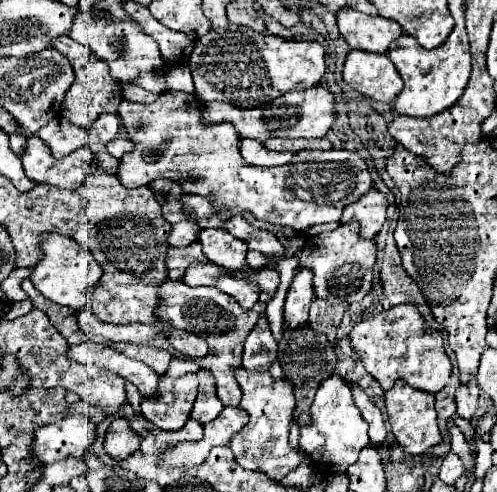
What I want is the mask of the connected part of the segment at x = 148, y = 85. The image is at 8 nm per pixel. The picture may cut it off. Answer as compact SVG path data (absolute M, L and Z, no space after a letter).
M142 73L138 85L152 91L152 93L162 93L166 89L164 75L160 75L160 73Z

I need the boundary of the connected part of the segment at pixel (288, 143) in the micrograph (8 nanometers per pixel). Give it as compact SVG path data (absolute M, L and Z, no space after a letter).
M266 139L262 141L272 151L302 151L302 149L332 149L332 143L324 139Z

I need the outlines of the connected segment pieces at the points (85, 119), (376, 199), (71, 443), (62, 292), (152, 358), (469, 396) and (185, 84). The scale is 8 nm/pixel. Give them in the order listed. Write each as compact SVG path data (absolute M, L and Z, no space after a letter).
M58 37L52 41L52 47L56 47L62 55L66 55L74 67L74 75L76 81L72 83L72 87L66 91L66 97L62 101L62 117L66 117L70 123L82 127L82 129L90 129L90 125L94 123L94 119L100 113L118 113L118 105L122 101L122 87L118 81L114 81L108 75L108 65L104 61L100 61L96 55L92 55L92 51L80 43L76 43L70 37Z
M372 189L360 201L344 207L340 223L348 223L350 219L356 219L360 223L360 237L374 239L386 221L386 207L388 207L386 197L380 191Z
M70 415L60 423L44 425L34 431L32 457L38 457L40 465L56 463L68 455L82 457L88 445L94 441L96 425L84 415Z
M60 233L40 235L40 251L42 251L40 263L30 267L32 269L32 273L30 273L32 285L46 299L50 299L58 305L82 311L92 299L92 289L102 275L102 267L96 263L96 259L92 257L90 251L86 251L84 247L80 247L80 243L76 243L74 239L68 239Z
M142 347L142 349L138 351L138 359L140 359L140 361L144 361L146 365L150 365L156 373L164 375L164 371L166 371L166 367L168 367L168 363L170 363L172 355L170 355L168 351L164 351L164 349L156 349L156 347Z
M476 377L470 379L470 383L466 385L460 385L456 389L456 413L466 419L466 421L474 421L474 415L476 415L476 407L478 407L478 399L480 399L480 387L476 383Z
M180 65L180 67L172 69L166 77L168 77L168 79L166 79L168 91L194 93L194 87L192 87L192 75L190 75L190 67L188 67L188 65Z

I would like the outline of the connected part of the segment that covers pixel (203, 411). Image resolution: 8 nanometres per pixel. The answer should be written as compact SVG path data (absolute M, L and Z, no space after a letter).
M200 369L198 375L200 375L200 389L198 389L198 399L194 403L190 417L194 417L200 423L208 423L224 409L224 405L220 403L218 395L216 395L214 375L206 369Z

